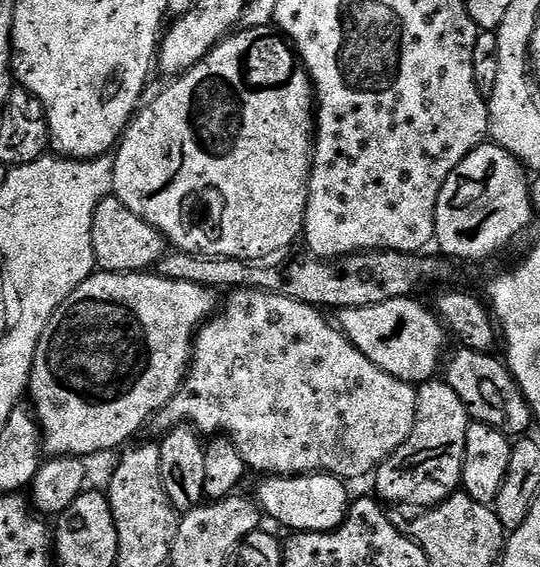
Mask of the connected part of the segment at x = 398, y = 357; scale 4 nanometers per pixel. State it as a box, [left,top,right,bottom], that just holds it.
[337,297,449,384]

